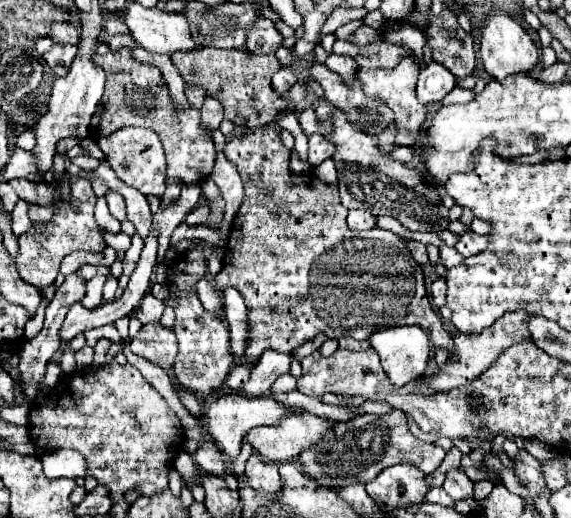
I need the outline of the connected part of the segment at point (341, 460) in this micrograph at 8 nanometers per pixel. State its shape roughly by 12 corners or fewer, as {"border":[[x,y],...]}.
{"border":[[362,414],[298,456],[320,486],[366,484],[442,448],[414,438],[406,416]]}

